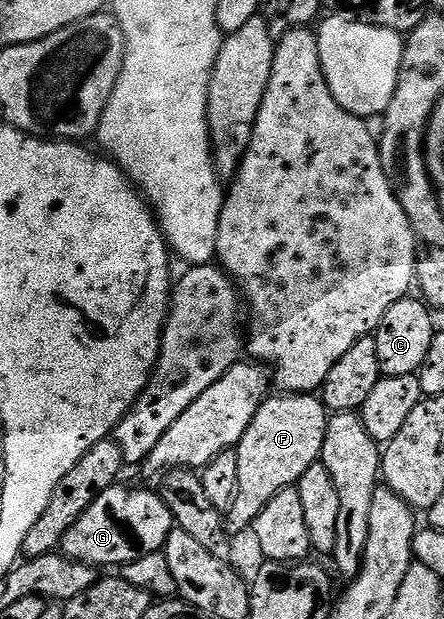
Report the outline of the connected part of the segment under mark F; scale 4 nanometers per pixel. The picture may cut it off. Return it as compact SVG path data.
M284 393L268 396L253 415L253 423L241 435L235 446L239 490L230 509L225 513L225 524L232 534L242 529L250 530L257 515L265 511L265 503L281 491L298 486L301 475L309 471L323 456L325 431L329 410L323 405L322 396L315 393Z

